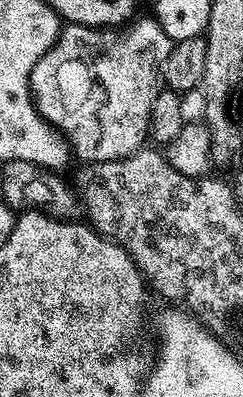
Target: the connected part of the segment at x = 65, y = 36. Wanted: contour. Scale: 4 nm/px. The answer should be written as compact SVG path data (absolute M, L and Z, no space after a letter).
M153 17L134 18L120 29L62 30L29 78L38 113L69 140L72 154L83 162L104 165L128 159L146 142L161 66L173 44Z

